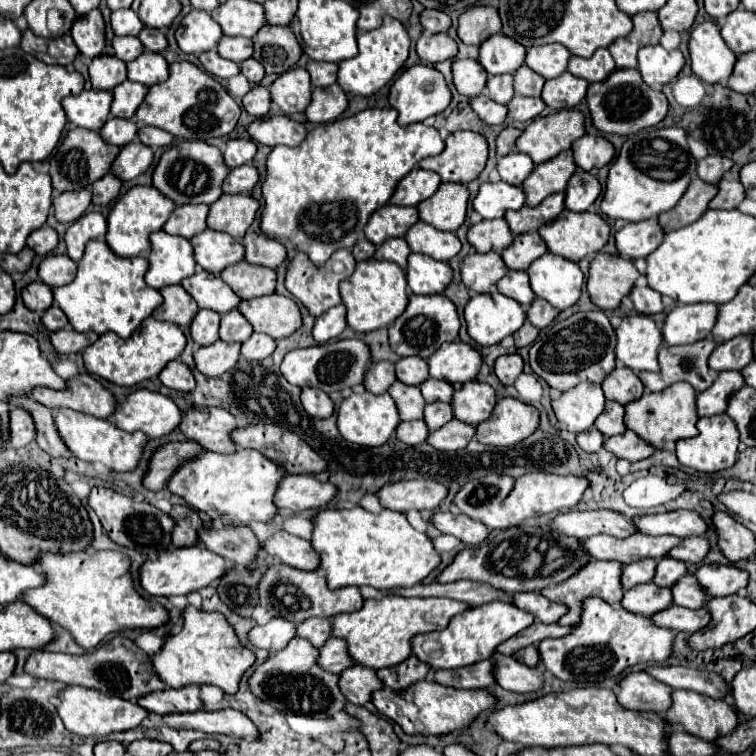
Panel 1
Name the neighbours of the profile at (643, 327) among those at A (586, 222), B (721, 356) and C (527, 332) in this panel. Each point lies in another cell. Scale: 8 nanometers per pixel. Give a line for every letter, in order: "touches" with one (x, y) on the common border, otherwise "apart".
A: apart
B: apart
C: apart

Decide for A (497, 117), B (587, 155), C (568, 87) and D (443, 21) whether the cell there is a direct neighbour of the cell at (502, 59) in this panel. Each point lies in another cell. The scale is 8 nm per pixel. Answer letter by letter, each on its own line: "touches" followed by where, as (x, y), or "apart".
A: apart
B: apart
C: apart
D: apart

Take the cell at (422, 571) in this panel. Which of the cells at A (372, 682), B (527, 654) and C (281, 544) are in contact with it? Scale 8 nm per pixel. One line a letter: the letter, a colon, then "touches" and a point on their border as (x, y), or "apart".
A: apart
B: apart
C: touches (316, 552)

